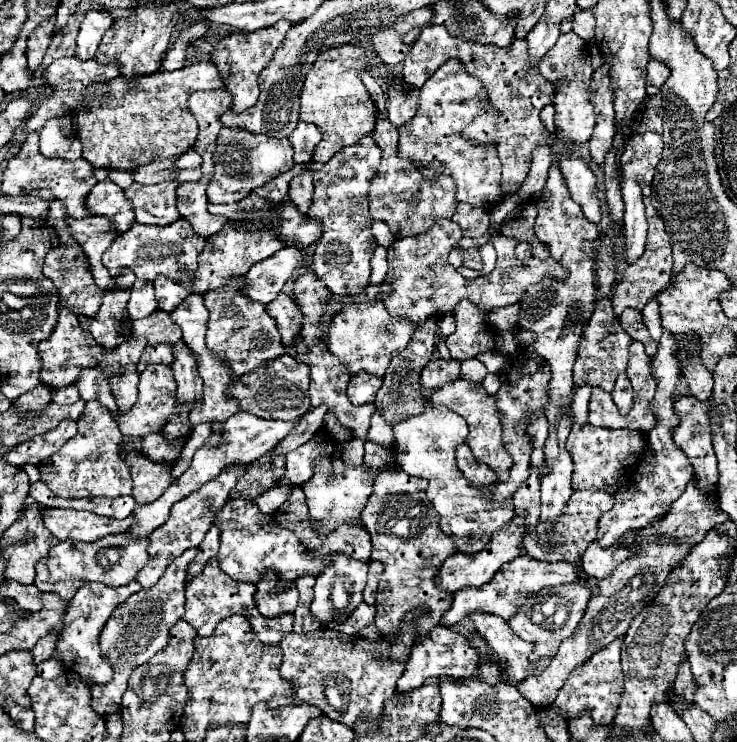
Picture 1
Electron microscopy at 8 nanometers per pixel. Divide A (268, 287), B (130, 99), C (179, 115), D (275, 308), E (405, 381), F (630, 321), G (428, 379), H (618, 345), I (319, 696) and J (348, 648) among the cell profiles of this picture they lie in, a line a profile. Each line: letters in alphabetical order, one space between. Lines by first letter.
A
B C
D
E
F
G
H
I J

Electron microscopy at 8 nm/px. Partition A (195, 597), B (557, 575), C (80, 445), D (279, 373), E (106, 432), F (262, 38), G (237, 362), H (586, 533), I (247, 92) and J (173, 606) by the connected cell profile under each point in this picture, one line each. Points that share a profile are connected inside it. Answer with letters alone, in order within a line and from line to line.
A
B
C E
D
F I
G
H
J

